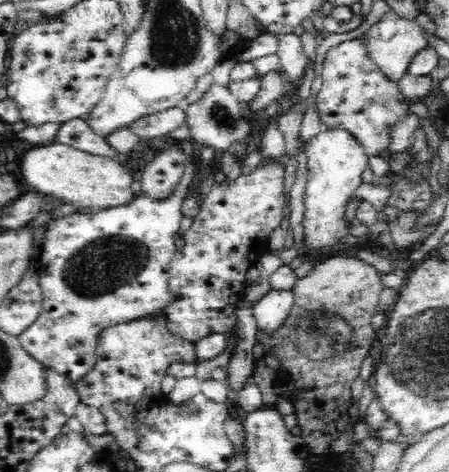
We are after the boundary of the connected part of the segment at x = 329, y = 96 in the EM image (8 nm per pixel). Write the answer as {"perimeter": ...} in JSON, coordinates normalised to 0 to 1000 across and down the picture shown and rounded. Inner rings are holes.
{"perimeter":[[[791,81],[764,87],[753,95],[737,100],[722,125],[717,144],[717,180],[710,197],[706,199],[706,239],[719,271],[746,273],[757,269],[775,278],[784,290],[808,309],[817,322],[820,333],[844,331],[849,320],[857,320],[871,307],[871,273],[880,261],[898,256],[902,244],[911,244],[915,235],[911,227],[920,218],[947,214],[951,206],[964,206],[958,193],[931,212],[911,212],[893,199],[886,174],[875,174],[844,148],[844,140],[835,136],[835,127],[822,119],[817,97],[813,97],[813,81]]]}

